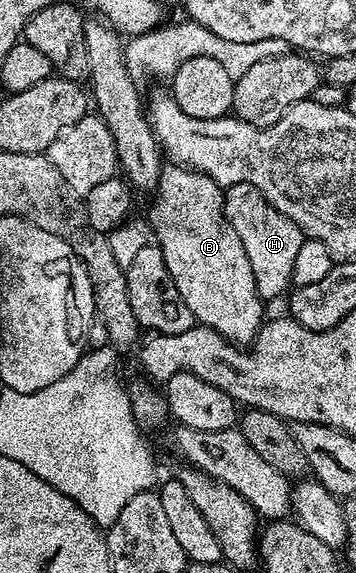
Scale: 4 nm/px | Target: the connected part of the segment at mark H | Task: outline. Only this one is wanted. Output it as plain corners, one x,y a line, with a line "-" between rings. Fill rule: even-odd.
234,184
226,189
223,209
227,211
227,221
237,230
237,238
241,238
241,246
245,246
245,254
249,254
259,297
271,302
283,291
286,293
292,287
293,261
305,239
302,230
284,212
278,212
252,184

